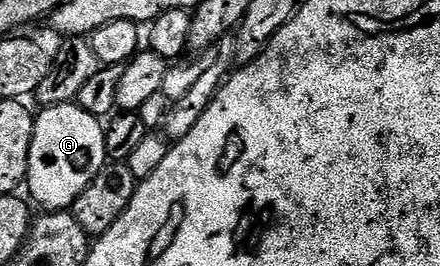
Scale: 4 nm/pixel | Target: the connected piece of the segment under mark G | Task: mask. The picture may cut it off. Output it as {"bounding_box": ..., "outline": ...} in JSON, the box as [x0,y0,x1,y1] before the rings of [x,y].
{"bounding_box":[25,102,108,212],"outline":[[[77,102],[61,103],[55,107],[42,107],[37,112],[34,121],[34,136],[30,146],[28,157],[28,169],[26,170],[25,186],[30,186],[29,198],[42,206],[47,212],[65,211],[73,208],[76,197],[92,185],[92,177],[100,173],[108,160],[106,157],[106,127],[99,116],[88,113],[84,108],[78,106]]]}

